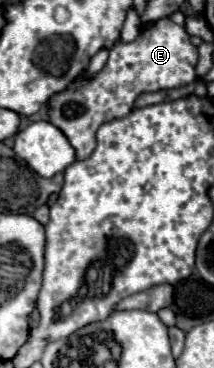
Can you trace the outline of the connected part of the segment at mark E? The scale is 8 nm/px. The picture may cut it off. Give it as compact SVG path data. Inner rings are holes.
M160 19L140 29L140 35L132 43L118 41L104 69L94 81L78 79L66 91L50 99L50 121L56 125L76 151L76 159L82 161L92 155L96 147L96 131L100 125L126 117L134 107L134 99L146 91L174 89L194 81L194 69L198 63L198 51L190 43L190 35L170 19Z

